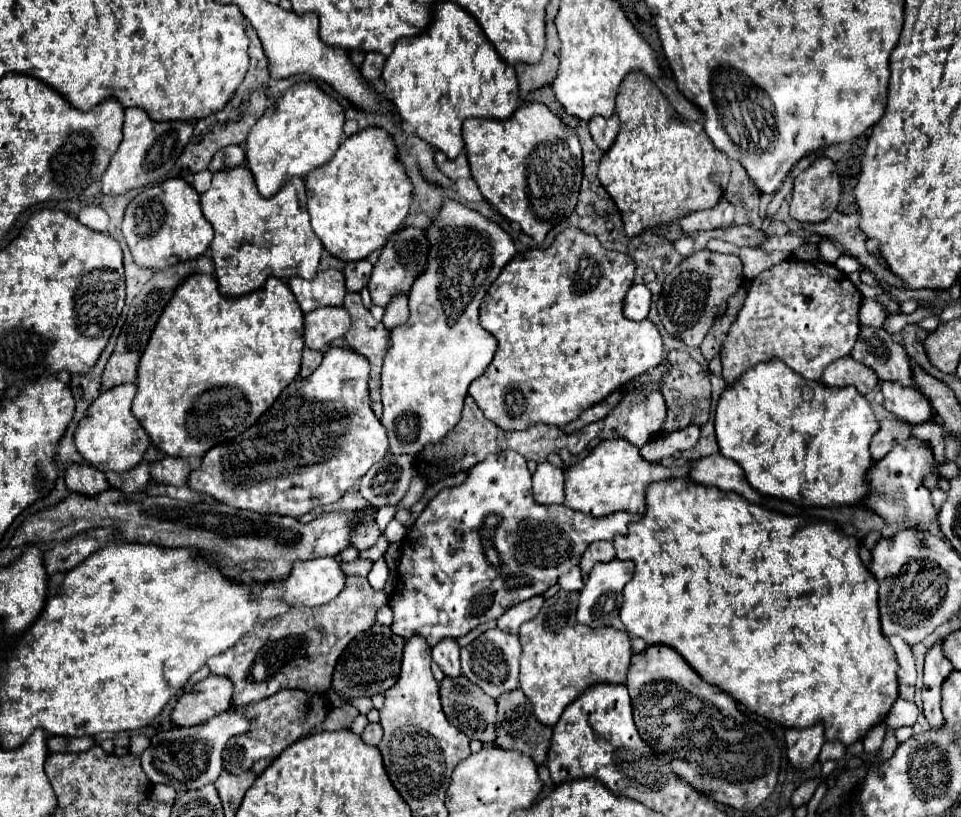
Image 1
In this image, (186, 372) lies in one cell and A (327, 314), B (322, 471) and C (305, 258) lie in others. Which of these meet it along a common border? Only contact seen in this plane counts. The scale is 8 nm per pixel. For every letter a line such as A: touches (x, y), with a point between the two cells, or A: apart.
A: touches (303, 330)
B: touches (252, 424)
C: touches (244, 293)

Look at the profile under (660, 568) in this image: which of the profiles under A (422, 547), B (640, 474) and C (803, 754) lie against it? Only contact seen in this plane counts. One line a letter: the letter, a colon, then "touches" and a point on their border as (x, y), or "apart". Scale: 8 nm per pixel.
A: touches (626, 530)
B: touches (646, 494)
C: touches (808, 726)

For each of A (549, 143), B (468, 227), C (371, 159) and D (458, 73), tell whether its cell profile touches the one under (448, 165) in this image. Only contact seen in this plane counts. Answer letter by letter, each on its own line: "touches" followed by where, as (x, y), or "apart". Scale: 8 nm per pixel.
A: touches (468, 163)
B: apart
C: apart
D: touches (447, 155)

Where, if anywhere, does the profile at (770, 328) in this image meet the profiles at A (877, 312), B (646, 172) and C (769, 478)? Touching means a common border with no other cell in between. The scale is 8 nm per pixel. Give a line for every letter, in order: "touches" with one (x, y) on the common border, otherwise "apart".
A: touches (858, 311)
B: apart
C: touches (783, 362)

